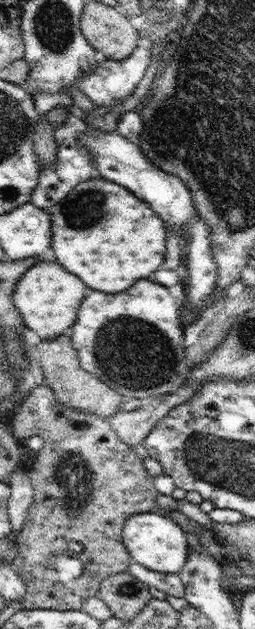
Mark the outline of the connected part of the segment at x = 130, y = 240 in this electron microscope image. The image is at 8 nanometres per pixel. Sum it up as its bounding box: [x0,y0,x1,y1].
[49,180,166,292]

